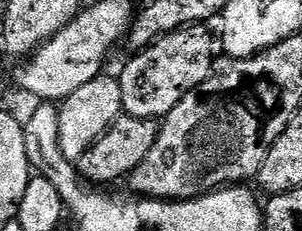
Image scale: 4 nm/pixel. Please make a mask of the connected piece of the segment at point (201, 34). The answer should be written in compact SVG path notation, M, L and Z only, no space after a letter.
M204 24L187 26L159 38L151 47L142 48L119 72L123 90L124 115L160 121L187 94L191 94L215 71L215 36Z

